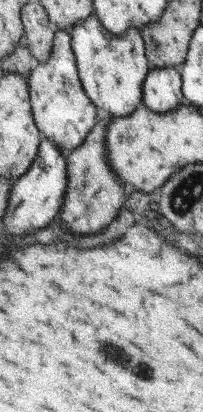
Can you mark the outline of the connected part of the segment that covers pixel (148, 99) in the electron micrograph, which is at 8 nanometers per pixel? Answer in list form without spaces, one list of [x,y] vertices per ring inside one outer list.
[[[151,67],[143,82],[142,104],[151,111],[165,113],[185,103],[179,67]]]

